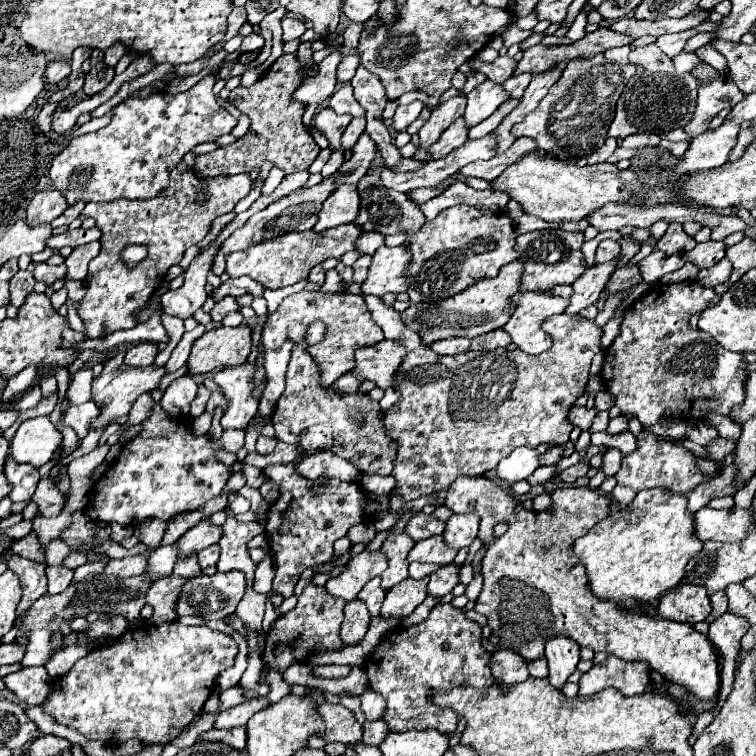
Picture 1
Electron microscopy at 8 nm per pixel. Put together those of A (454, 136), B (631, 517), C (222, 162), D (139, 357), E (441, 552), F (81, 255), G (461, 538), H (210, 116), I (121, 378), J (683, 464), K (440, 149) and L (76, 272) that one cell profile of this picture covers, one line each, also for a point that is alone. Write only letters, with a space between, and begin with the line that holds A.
A K
B
C
D
E
F L
G
H
I
J

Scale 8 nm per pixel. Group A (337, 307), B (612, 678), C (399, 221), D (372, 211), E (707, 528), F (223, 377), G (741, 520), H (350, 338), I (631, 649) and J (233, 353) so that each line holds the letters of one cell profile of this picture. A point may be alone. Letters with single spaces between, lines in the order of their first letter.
A H
B
C D
E G
F
I
J

